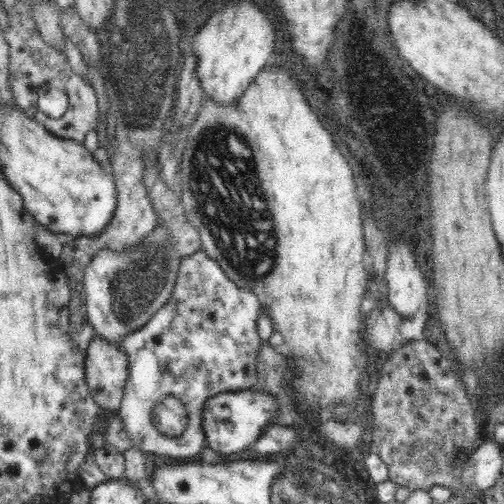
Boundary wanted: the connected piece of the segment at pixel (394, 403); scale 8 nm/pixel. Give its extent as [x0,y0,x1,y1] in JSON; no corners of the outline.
[368,338,480,491]

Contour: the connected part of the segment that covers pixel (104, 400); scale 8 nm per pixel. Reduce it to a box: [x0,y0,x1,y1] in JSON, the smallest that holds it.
[85,335,129,413]

